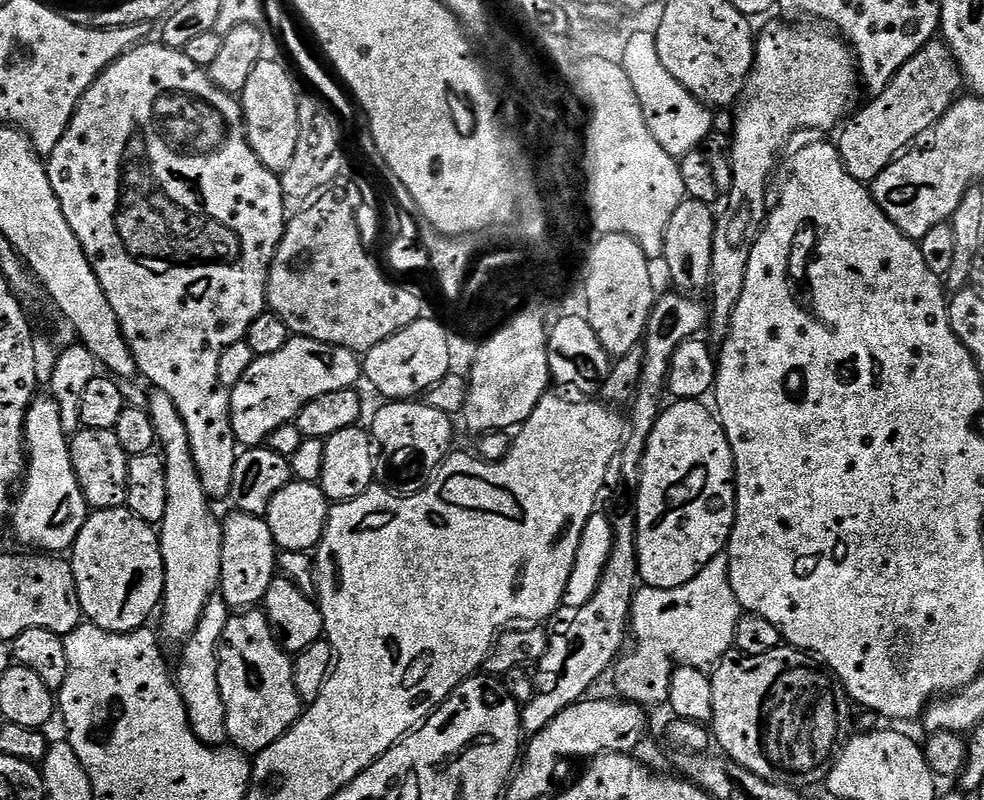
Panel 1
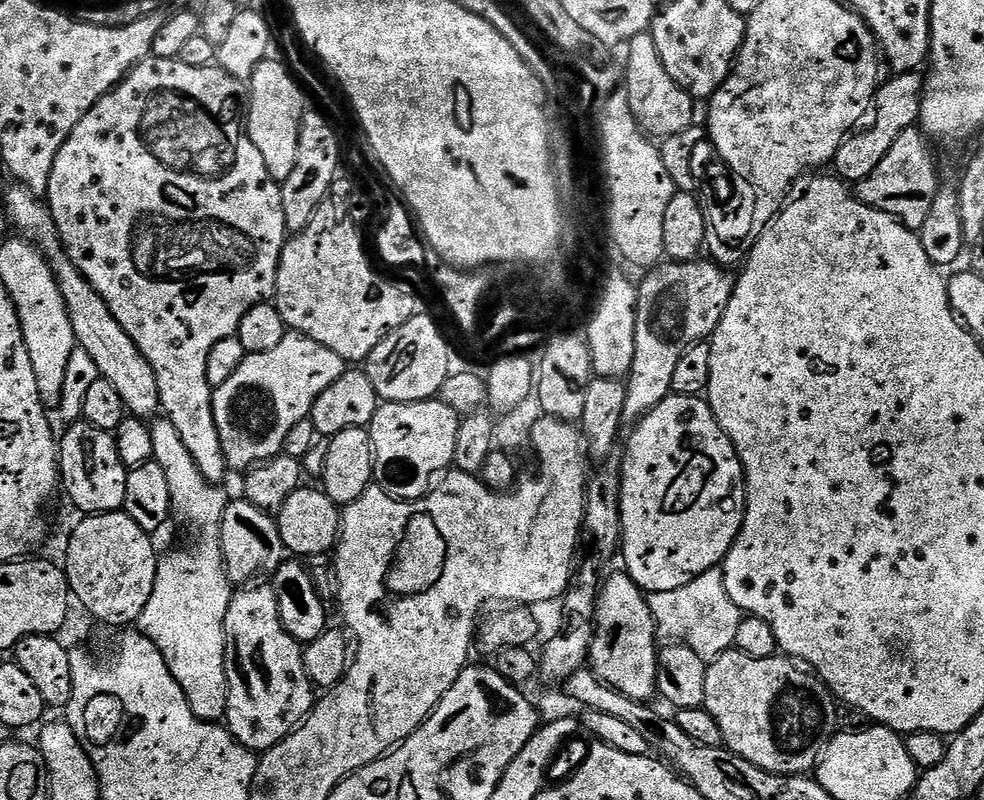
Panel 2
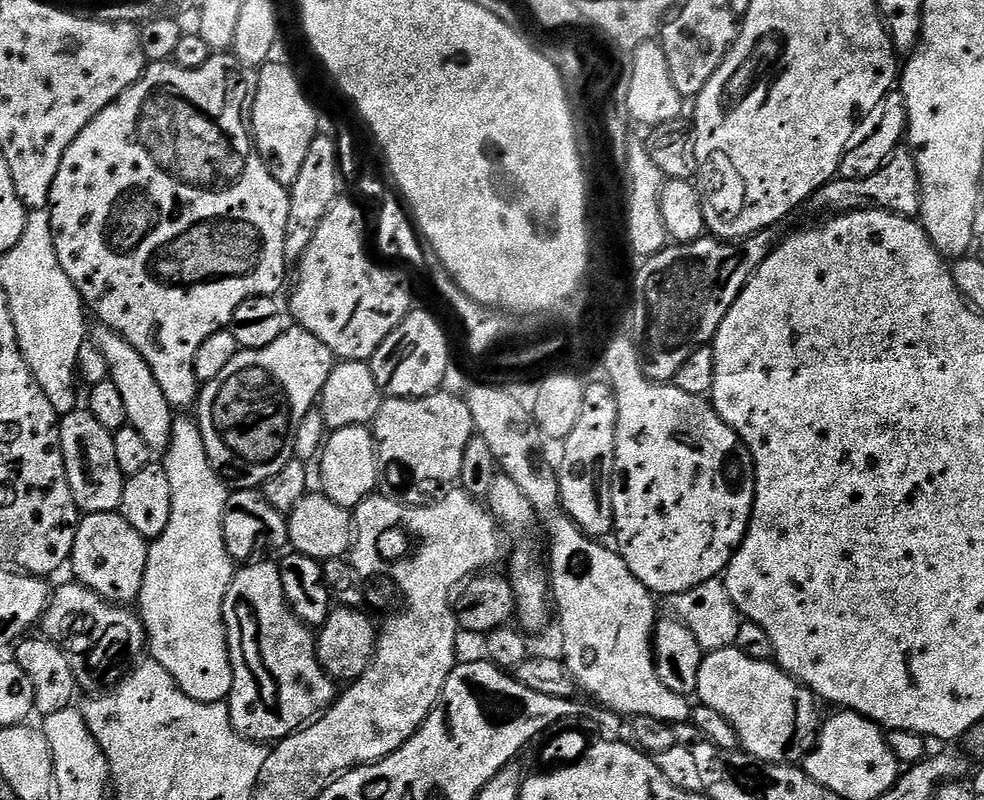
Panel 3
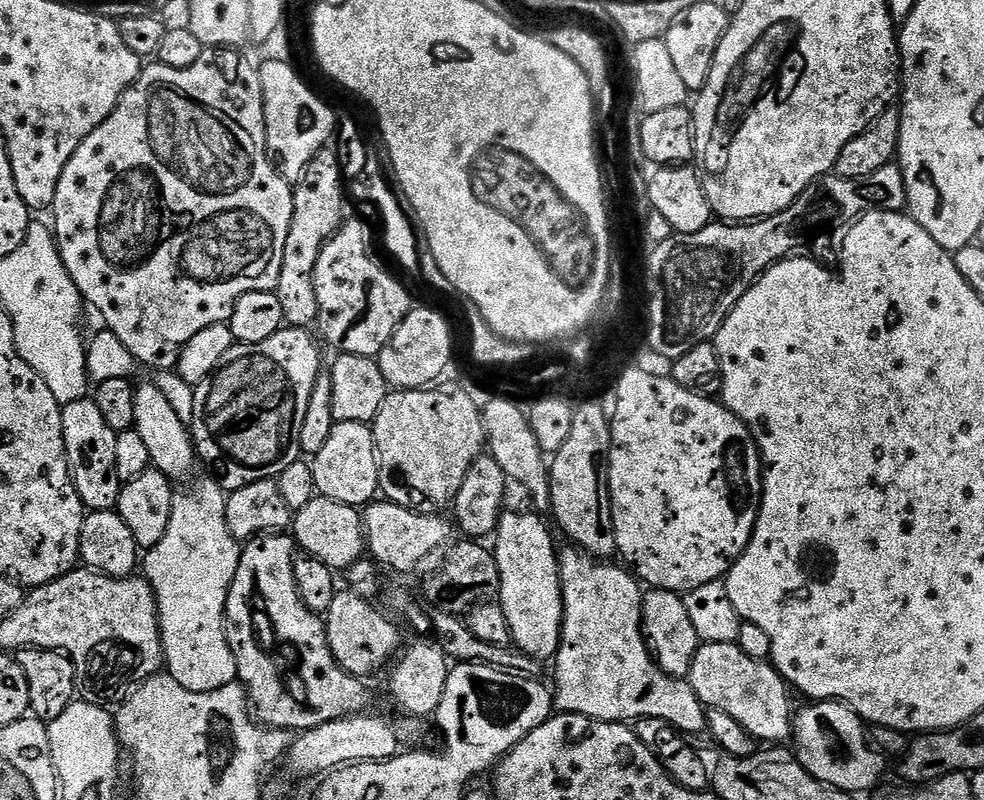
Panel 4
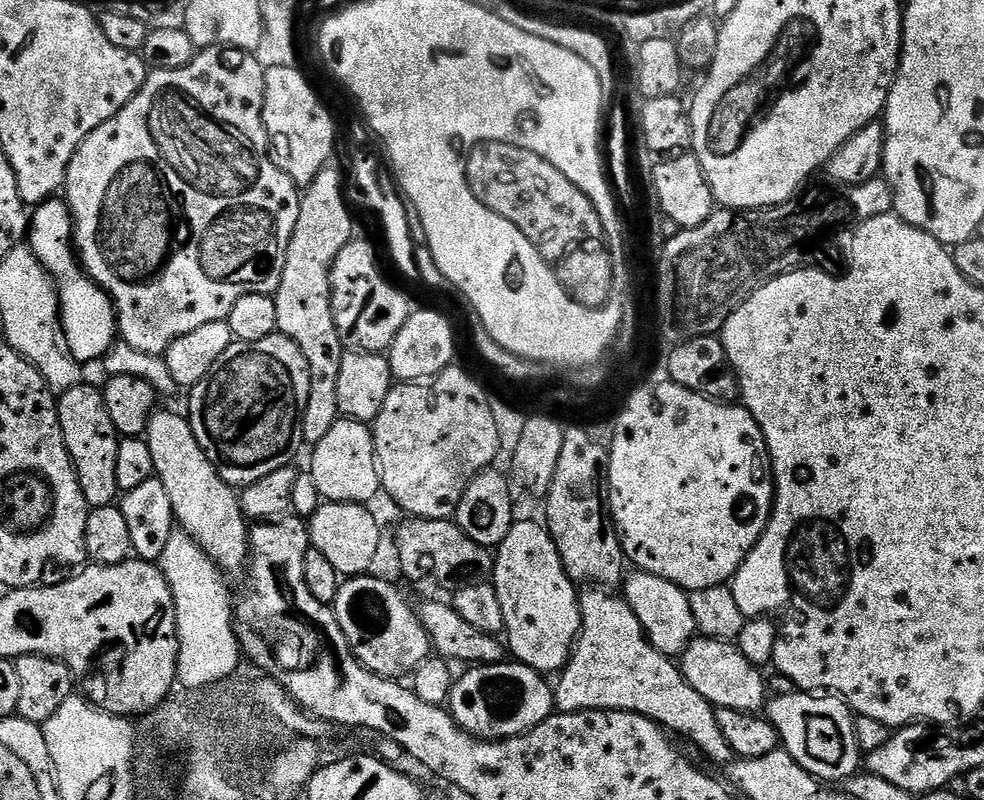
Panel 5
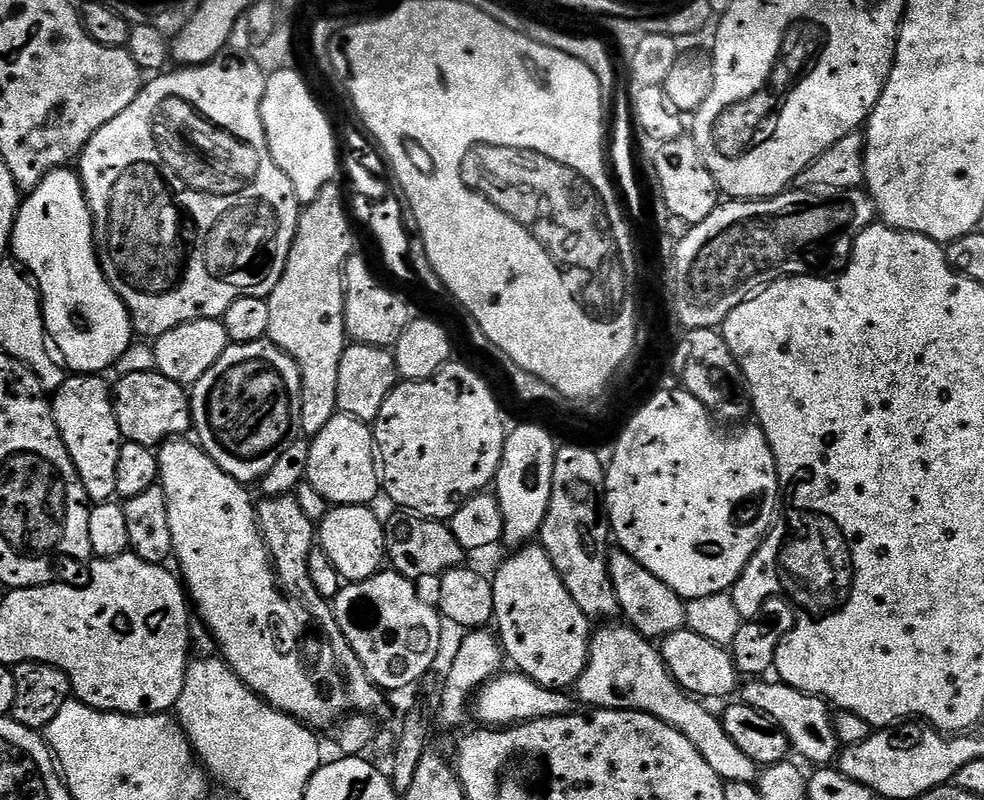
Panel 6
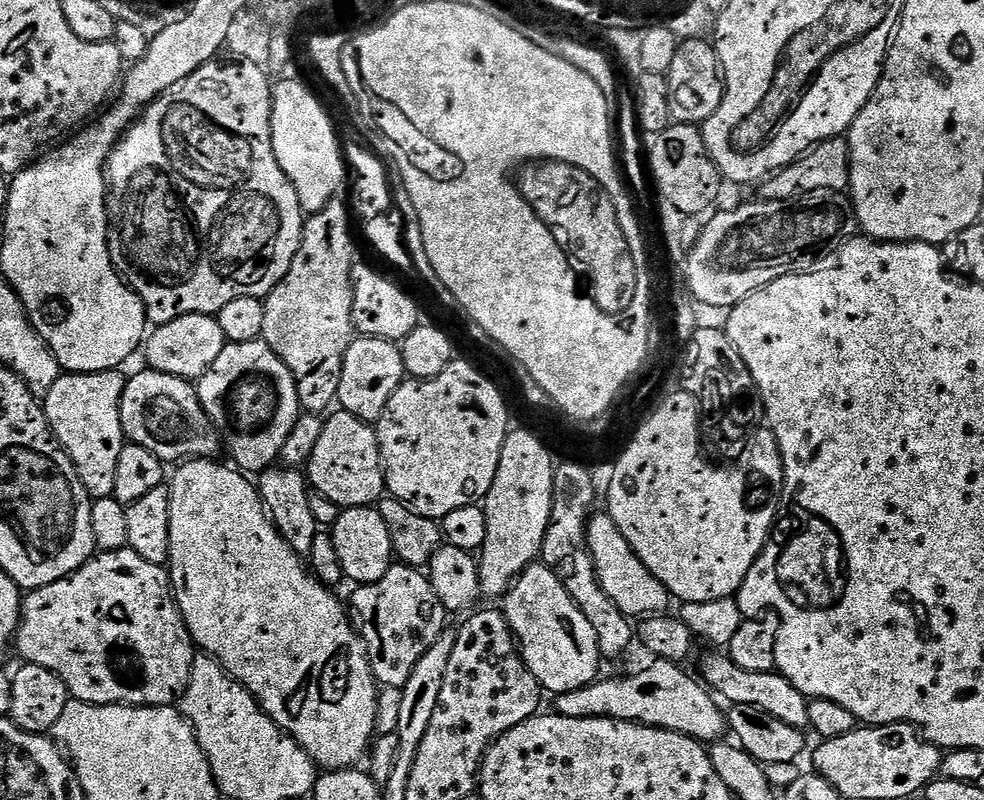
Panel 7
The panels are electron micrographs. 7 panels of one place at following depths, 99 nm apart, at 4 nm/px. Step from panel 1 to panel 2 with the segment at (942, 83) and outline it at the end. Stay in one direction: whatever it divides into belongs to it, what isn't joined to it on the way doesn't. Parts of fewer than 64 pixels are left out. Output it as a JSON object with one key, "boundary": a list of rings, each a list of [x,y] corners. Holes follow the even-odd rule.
{"boundary":[[[919,71],[901,72],[891,77],[893,80],[885,79],[876,90],[874,101],[874,116],[876,121],[872,128],[857,131],[845,140],[844,145],[838,150],[834,161],[834,172],[839,179],[845,182],[859,182],[874,174],[874,166],[886,158],[890,146],[898,142],[898,134],[913,127],[920,119],[920,103],[924,97],[925,77]]]}

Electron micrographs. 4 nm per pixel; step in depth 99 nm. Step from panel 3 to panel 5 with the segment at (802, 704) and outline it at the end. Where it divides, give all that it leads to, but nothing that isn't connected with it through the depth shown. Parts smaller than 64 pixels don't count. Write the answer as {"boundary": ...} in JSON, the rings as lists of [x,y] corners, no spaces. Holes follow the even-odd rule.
{"boundary":[[[697,635],[684,651],[678,667],[686,682],[709,700],[716,708],[733,708],[739,712],[759,713],[765,707],[765,673],[750,663],[735,643],[727,640],[715,640],[709,636]]]}

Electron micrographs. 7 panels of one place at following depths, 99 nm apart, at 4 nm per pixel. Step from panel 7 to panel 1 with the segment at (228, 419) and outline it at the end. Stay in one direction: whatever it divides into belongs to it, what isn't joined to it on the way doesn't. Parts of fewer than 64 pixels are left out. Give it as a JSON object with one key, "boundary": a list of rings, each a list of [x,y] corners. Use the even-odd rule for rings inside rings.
{"boundary":[[[293,335],[274,354],[257,356],[256,361],[242,374],[242,382],[230,389],[230,418],[234,422],[234,434],[237,445],[244,448],[259,448],[268,437],[275,434],[278,426],[291,424],[296,415],[314,398],[322,398],[322,394],[334,394],[334,390],[356,388],[362,380],[362,360],[351,348],[343,348],[337,344],[323,344],[305,336]]]}

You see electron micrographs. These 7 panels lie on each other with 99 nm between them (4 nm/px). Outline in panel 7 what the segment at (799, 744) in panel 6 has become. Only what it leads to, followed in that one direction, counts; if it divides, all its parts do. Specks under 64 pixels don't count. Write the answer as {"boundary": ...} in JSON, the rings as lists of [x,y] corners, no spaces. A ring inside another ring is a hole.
{"boundary":[[[721,654],[721,656],[708,656],[705,658],[702,680],[717,697],[725,696],[729,705],[758,706],[762,710],[766,710],[766,714],[774,714],[774,718],[782,718],[782,722],[790,722],[790,726],[801,730],[809,727],[809,697],[803,696],[785,676],[780,675],[775,670],[771,672],[747,672],[738,667],[732,661],[731,656]]]}

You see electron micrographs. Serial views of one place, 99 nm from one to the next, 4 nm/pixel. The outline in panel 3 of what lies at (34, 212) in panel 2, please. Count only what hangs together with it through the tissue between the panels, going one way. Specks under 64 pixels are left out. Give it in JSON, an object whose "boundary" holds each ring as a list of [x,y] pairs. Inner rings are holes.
{"boundary":[[[100,326],[97,327],[94,343],[98,350],[102,352],[108,367],[108,375],[114,382],[118,394],[122,394],[122,402],[126,406],[128,424],[138,434],[142,434],[142,439],[154,450],[164,450],[171,440],[172,419],[174,410],[170,402],[166,402],[166,394],[162,394],[162,386],[158,386],[158,378],[154,378],[154,370],[146,366],[146,358],[126,342],[114,330]]]}

